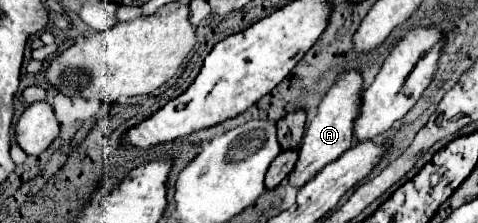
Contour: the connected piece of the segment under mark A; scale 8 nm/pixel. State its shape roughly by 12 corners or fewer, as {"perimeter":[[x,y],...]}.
{"perimeter":[[343,72],[323,96],[289,174],[301,188],[351,148],[363,78]]}

